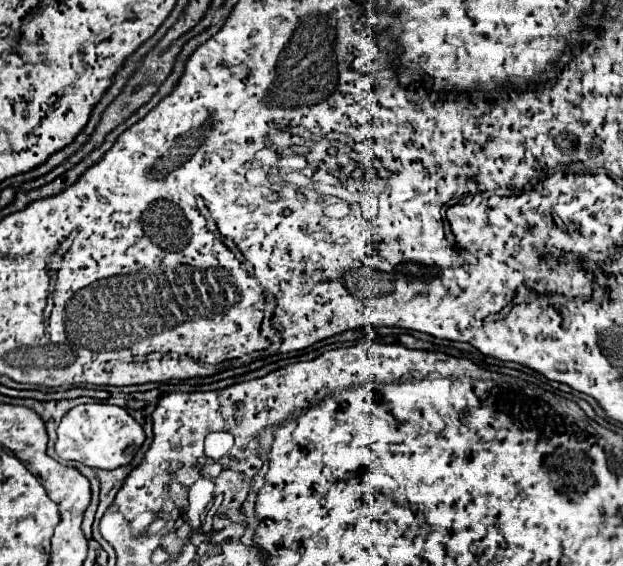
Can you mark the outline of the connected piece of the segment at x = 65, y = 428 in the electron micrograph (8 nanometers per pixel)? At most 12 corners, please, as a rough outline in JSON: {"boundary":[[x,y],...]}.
{"boundary":[[75,406],[57,428],[63,460],[129,464],[143,428],[123,408]]}

